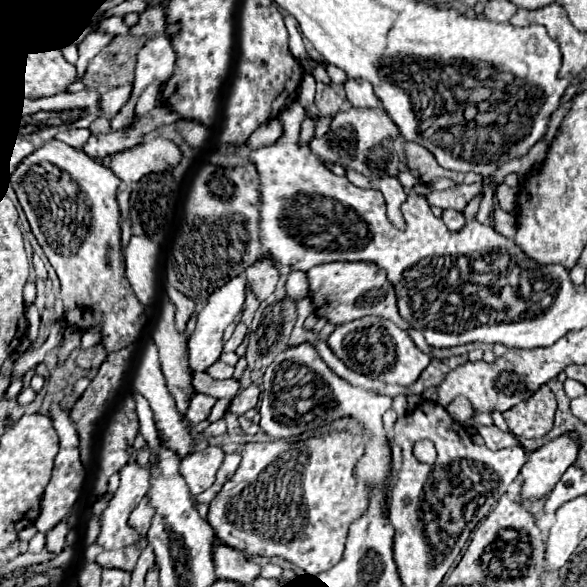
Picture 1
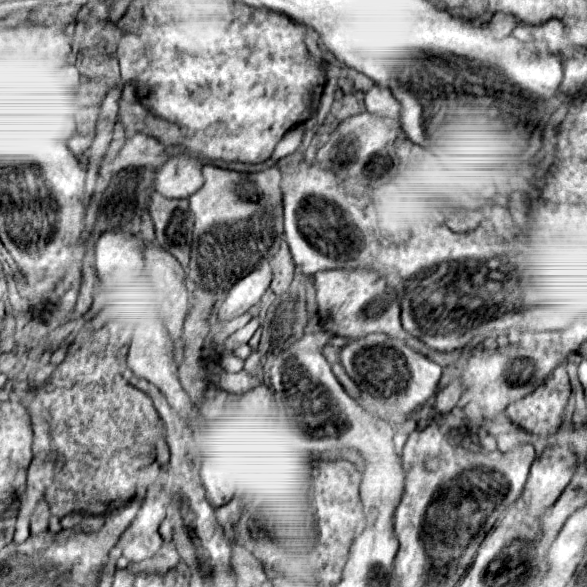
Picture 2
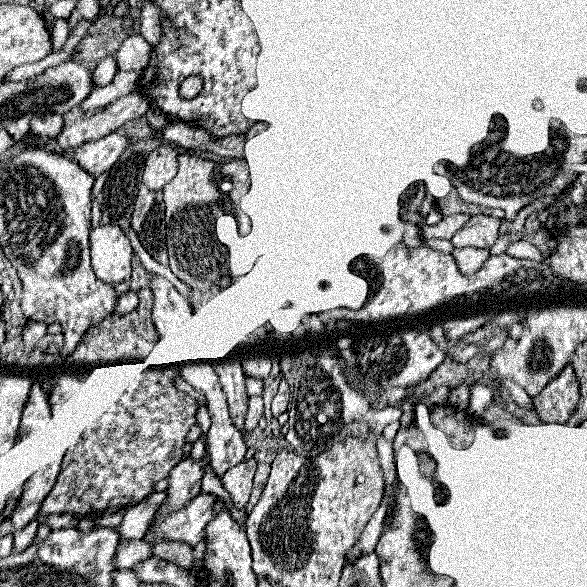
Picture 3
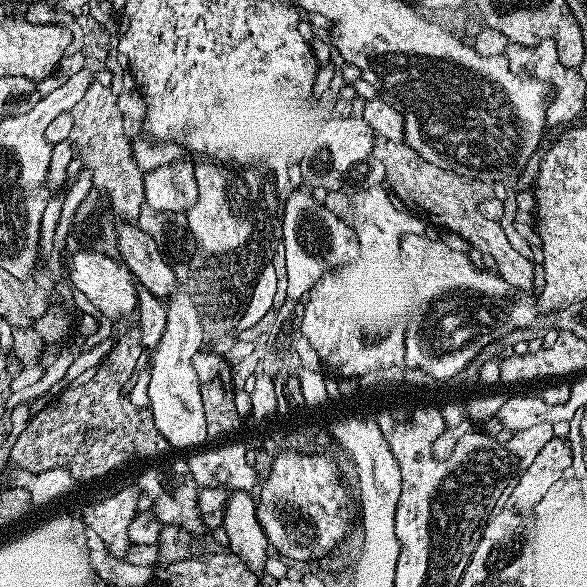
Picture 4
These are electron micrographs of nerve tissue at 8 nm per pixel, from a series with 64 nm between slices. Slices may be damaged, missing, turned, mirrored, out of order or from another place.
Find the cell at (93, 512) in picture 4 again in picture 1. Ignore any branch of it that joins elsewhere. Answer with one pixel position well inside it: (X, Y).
(114, 533)

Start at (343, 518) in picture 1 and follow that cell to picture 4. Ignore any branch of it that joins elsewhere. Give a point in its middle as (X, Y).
(309, 504)

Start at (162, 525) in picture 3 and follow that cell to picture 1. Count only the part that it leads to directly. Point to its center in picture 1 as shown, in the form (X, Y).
(140, 519)

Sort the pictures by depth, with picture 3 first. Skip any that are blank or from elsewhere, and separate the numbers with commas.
3, 1, 2, 4

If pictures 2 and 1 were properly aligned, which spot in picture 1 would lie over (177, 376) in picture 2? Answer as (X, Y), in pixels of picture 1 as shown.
(163, 384)

